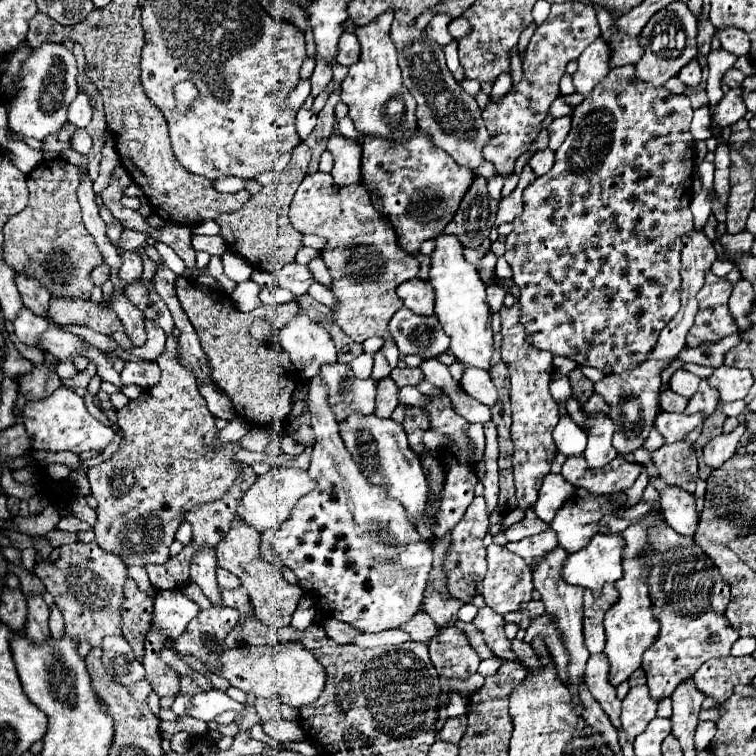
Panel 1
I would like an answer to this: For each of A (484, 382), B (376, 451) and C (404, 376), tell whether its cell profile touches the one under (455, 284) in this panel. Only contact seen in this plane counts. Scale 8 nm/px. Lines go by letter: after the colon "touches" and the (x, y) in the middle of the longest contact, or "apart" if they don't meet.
A: touches (475, 367)
B: apart
C: apart

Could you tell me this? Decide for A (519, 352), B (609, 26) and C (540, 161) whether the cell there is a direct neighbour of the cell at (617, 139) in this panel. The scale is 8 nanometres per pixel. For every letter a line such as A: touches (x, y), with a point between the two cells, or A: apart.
A: touches (519, 316)
B: touches (624, 65)
C: touches (552, 166)

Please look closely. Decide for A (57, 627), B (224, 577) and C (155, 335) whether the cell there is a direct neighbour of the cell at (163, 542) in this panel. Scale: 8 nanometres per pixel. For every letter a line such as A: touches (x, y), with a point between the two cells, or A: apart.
A: apart
B: apart
C: touches (162, 330)

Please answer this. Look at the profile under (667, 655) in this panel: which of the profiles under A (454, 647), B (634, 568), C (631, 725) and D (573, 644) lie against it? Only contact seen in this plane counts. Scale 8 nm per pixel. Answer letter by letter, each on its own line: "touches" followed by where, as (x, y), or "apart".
A: apart
B: touches (651, 607)
C: touches (650, 693)
D: apart

